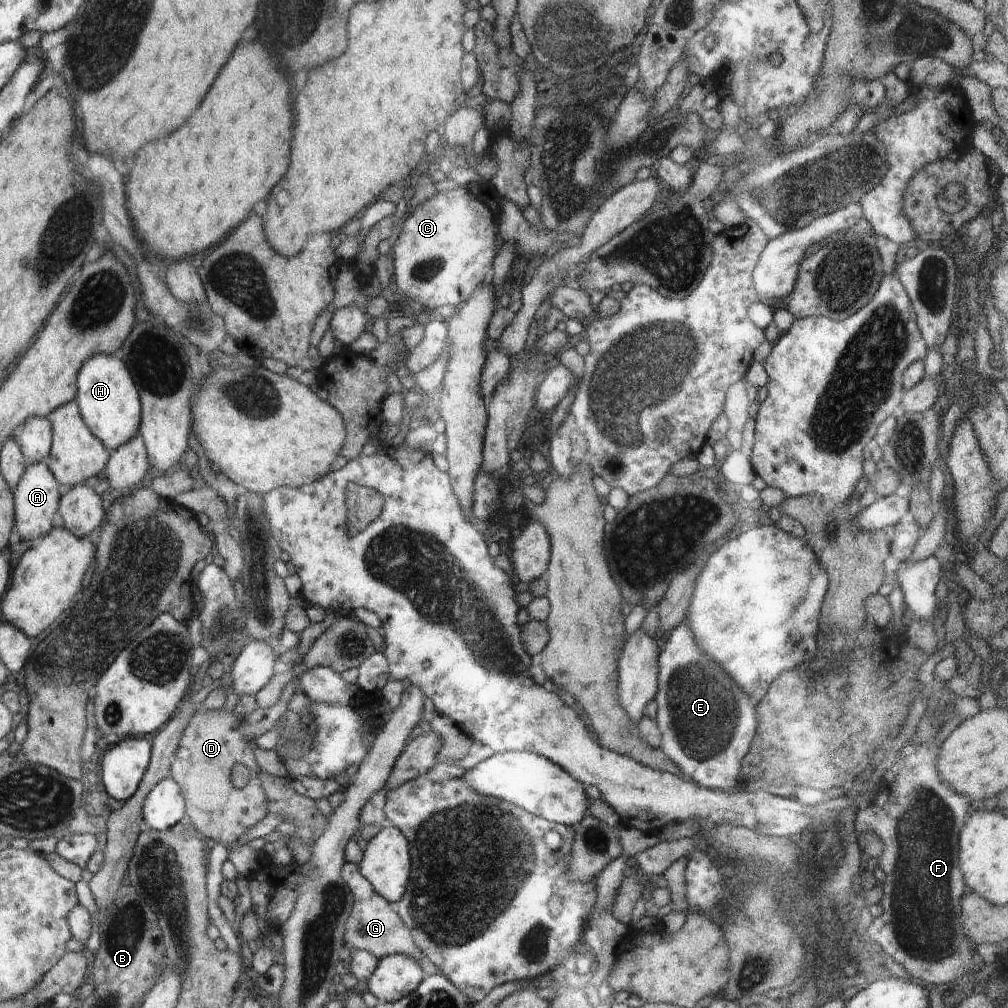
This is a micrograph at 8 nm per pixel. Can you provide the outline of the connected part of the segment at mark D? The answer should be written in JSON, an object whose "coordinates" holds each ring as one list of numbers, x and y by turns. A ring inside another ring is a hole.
{"coordinates":[[199,706,190,716,180,737,170,774,183,790,185,812,196,832,202,838,210,838,225,847,232,847,247,830,269,813,269,802,261,789,254,751,250,747,250,740,241,733,240,714,240,711],[237,762,250,770,250,781,242,789,234,787,230,779,232,767]]}

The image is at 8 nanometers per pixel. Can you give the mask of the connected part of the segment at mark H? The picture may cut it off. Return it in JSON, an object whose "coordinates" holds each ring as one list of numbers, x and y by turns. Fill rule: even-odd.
{"coordinates":[[99,354,99,356,92,357,79,373,78,394,75,401,79,402,83,421,87,423,87,427,108,449,115,450,120,445,124,445,132,440,132,438,138,436,140,412,142,412,142,410,140,410,140,398,138,398,138,390,136,390,136,386,134,386,133,378,130,376,125,362,122,362,120,358,116,358,116,356,112,356,112,354]]}

